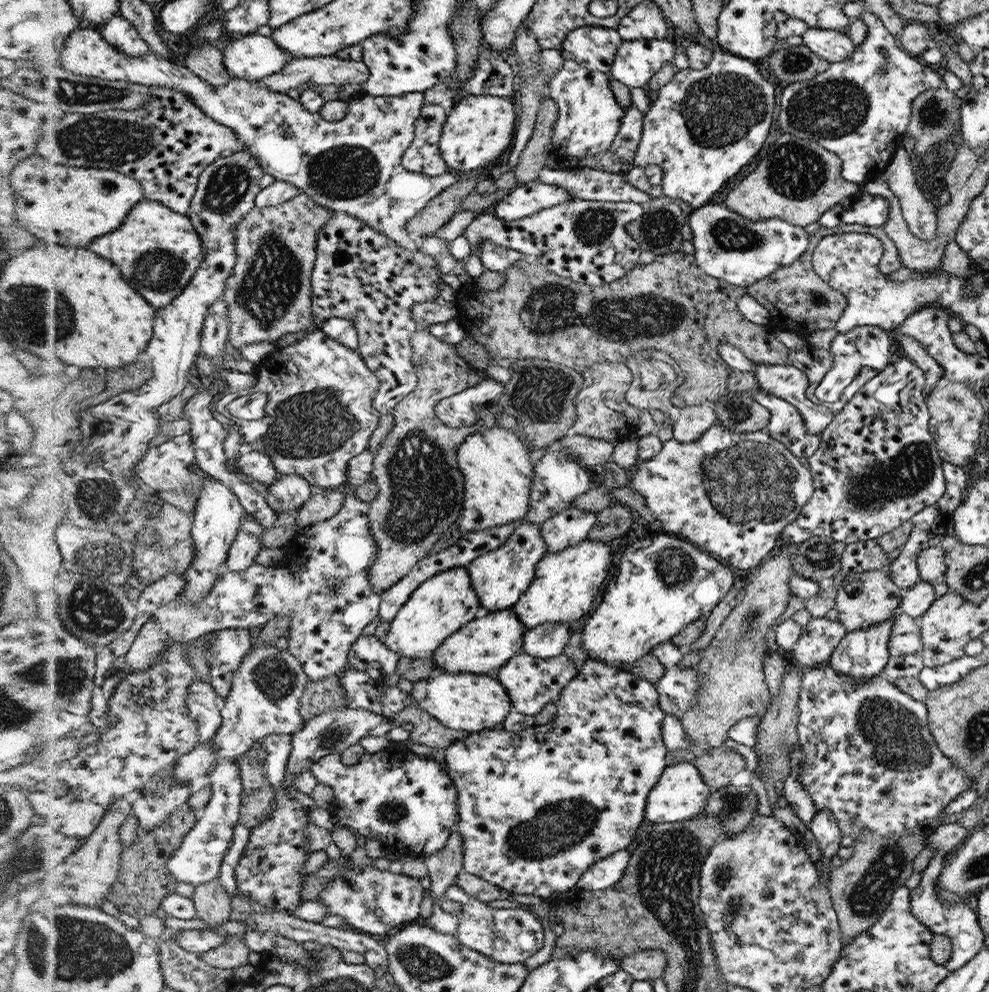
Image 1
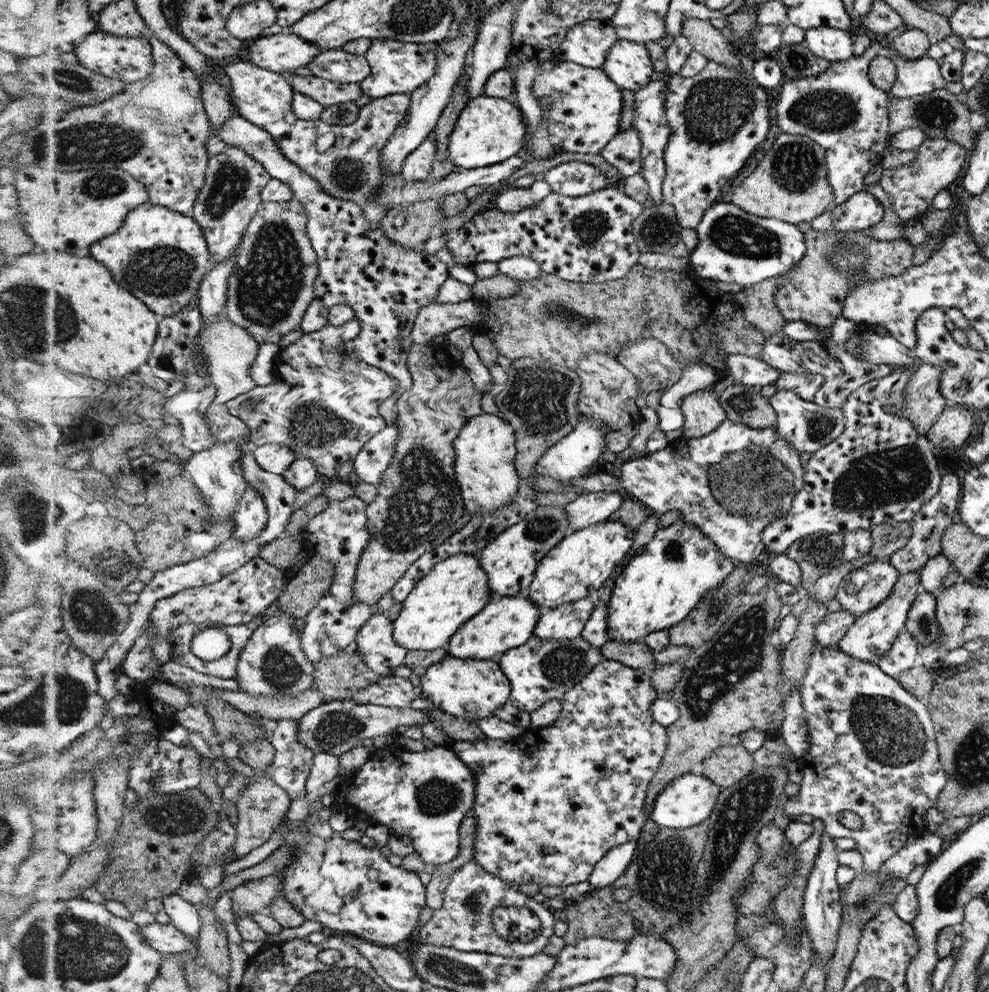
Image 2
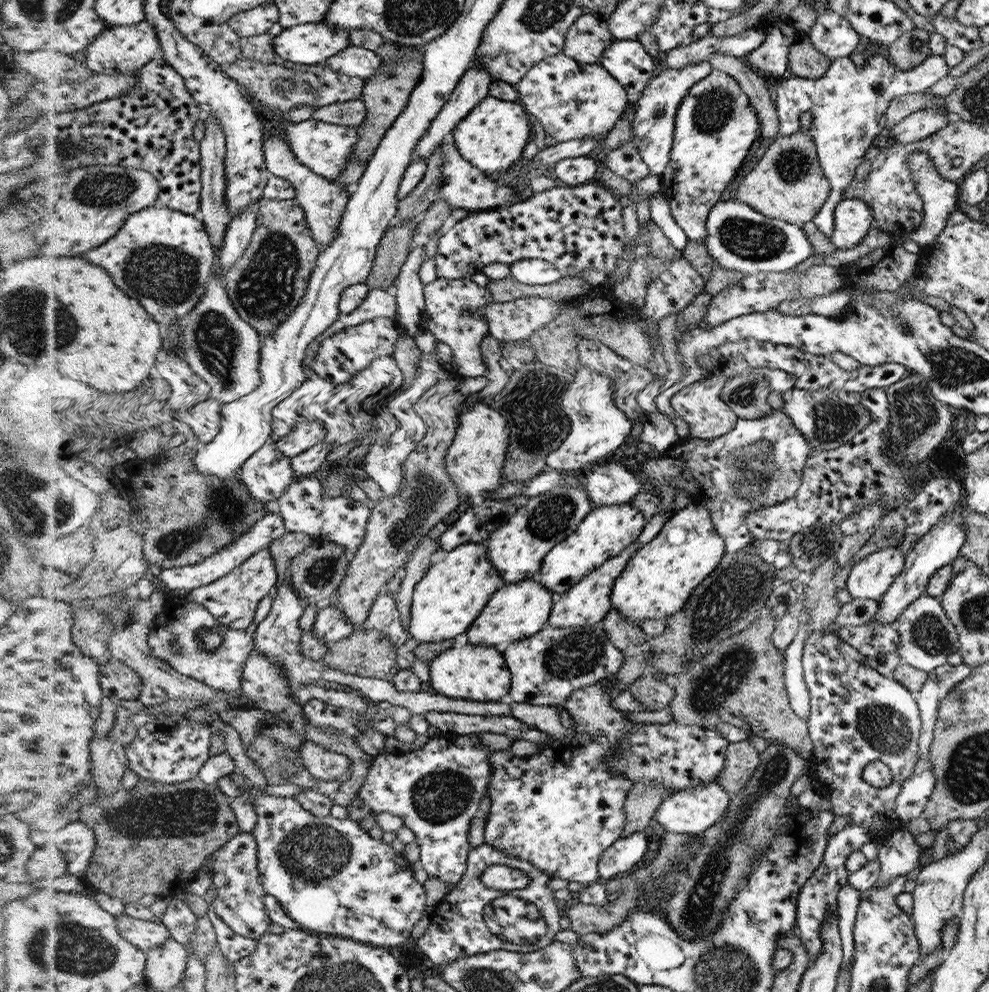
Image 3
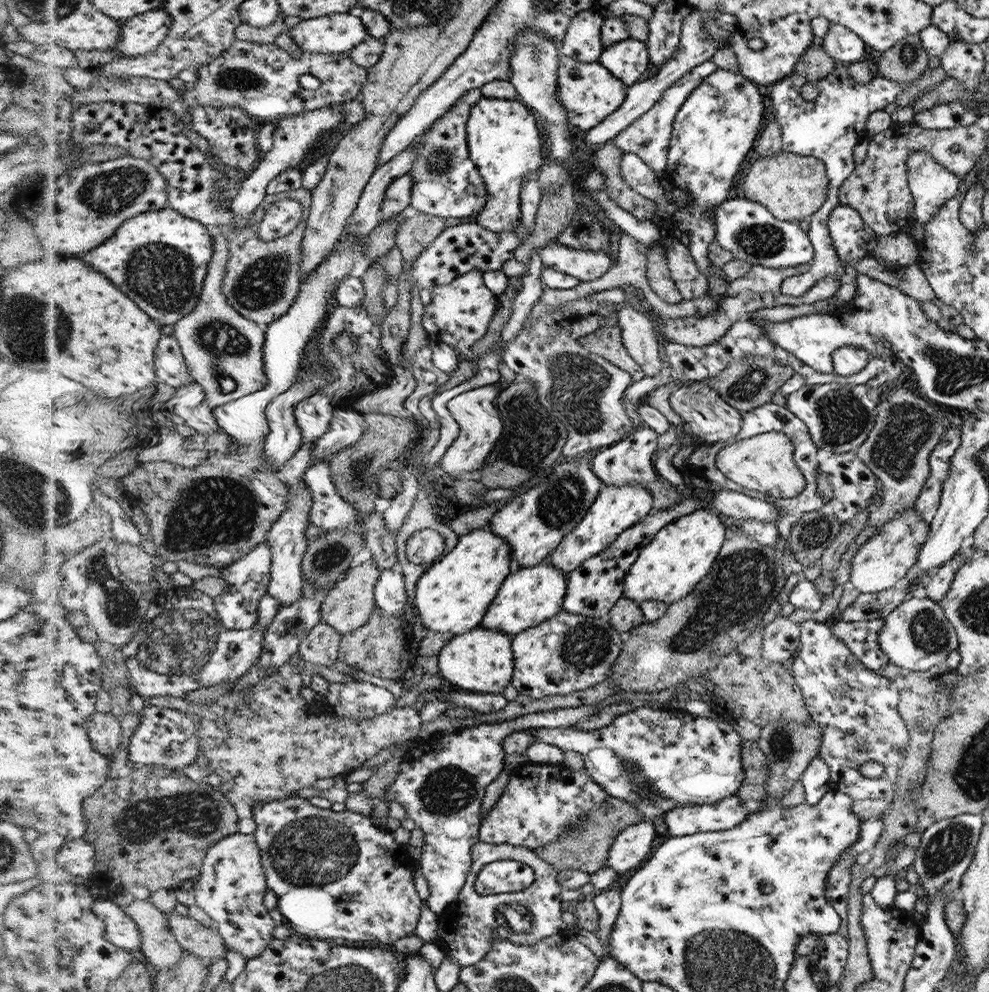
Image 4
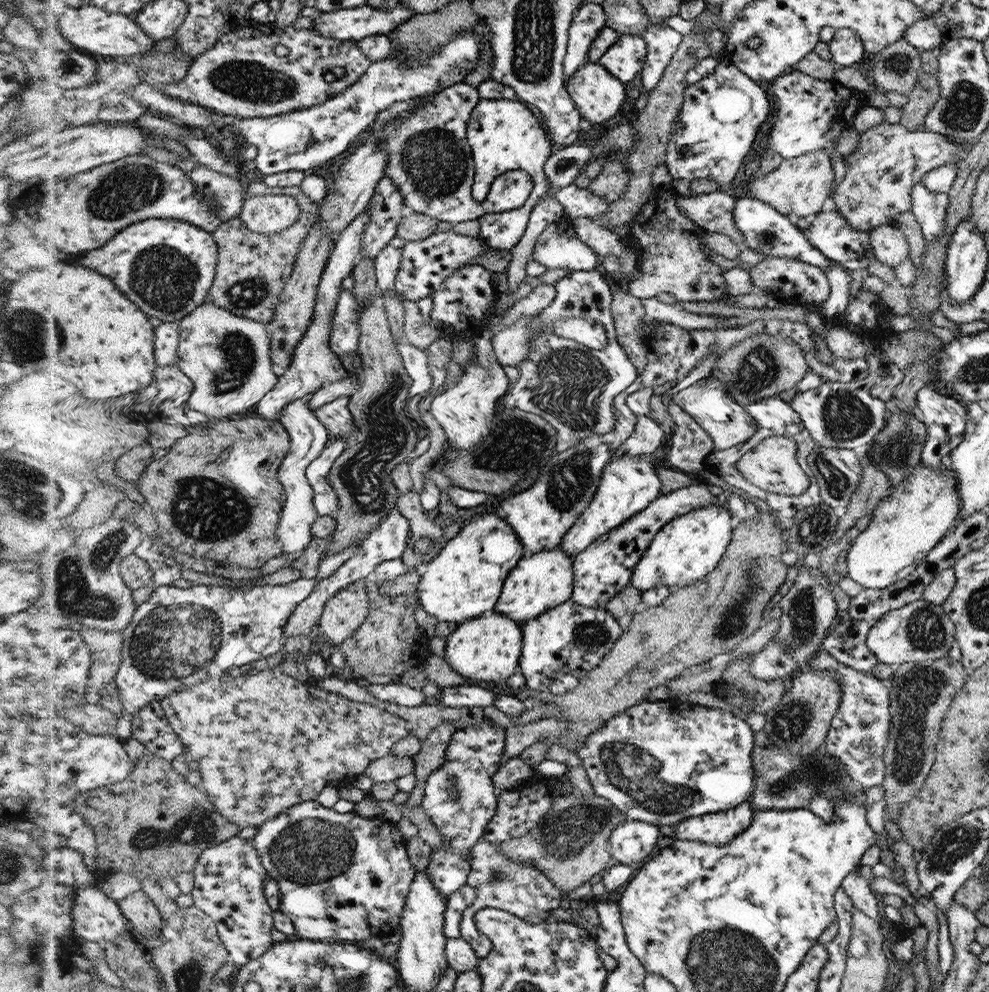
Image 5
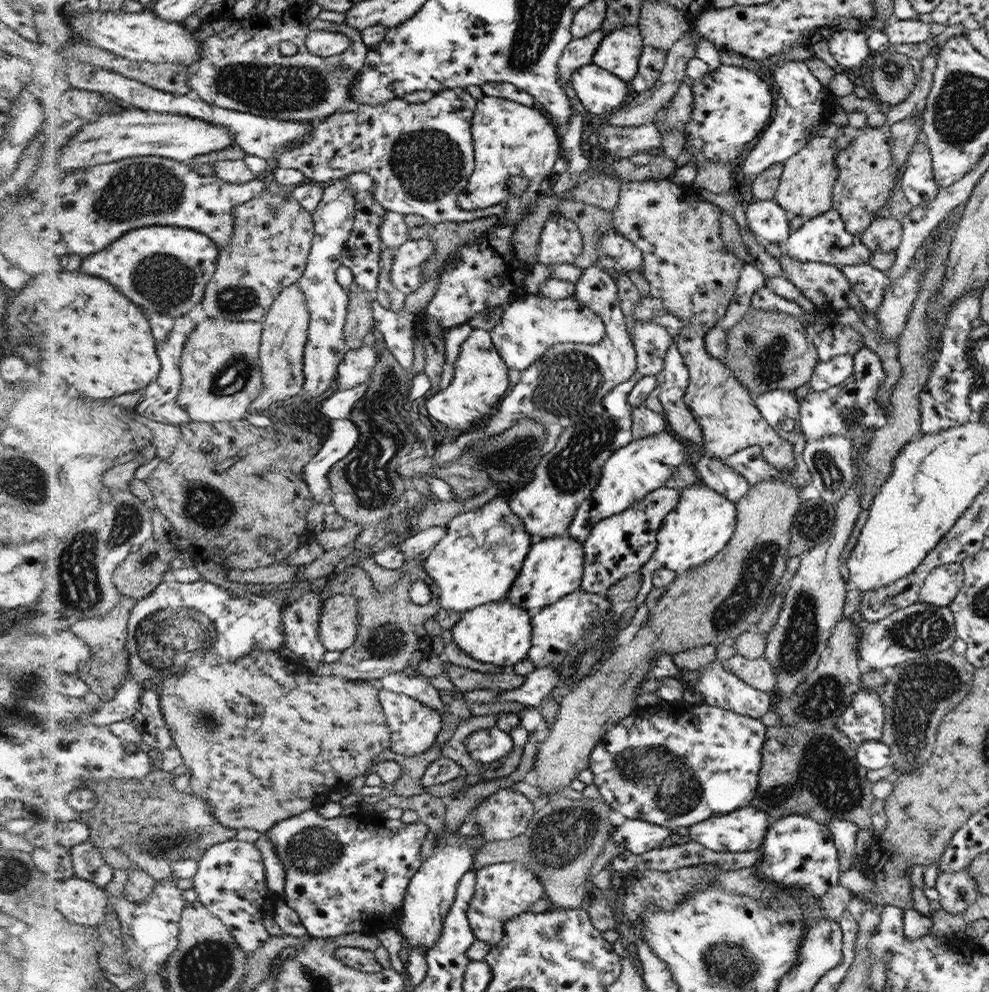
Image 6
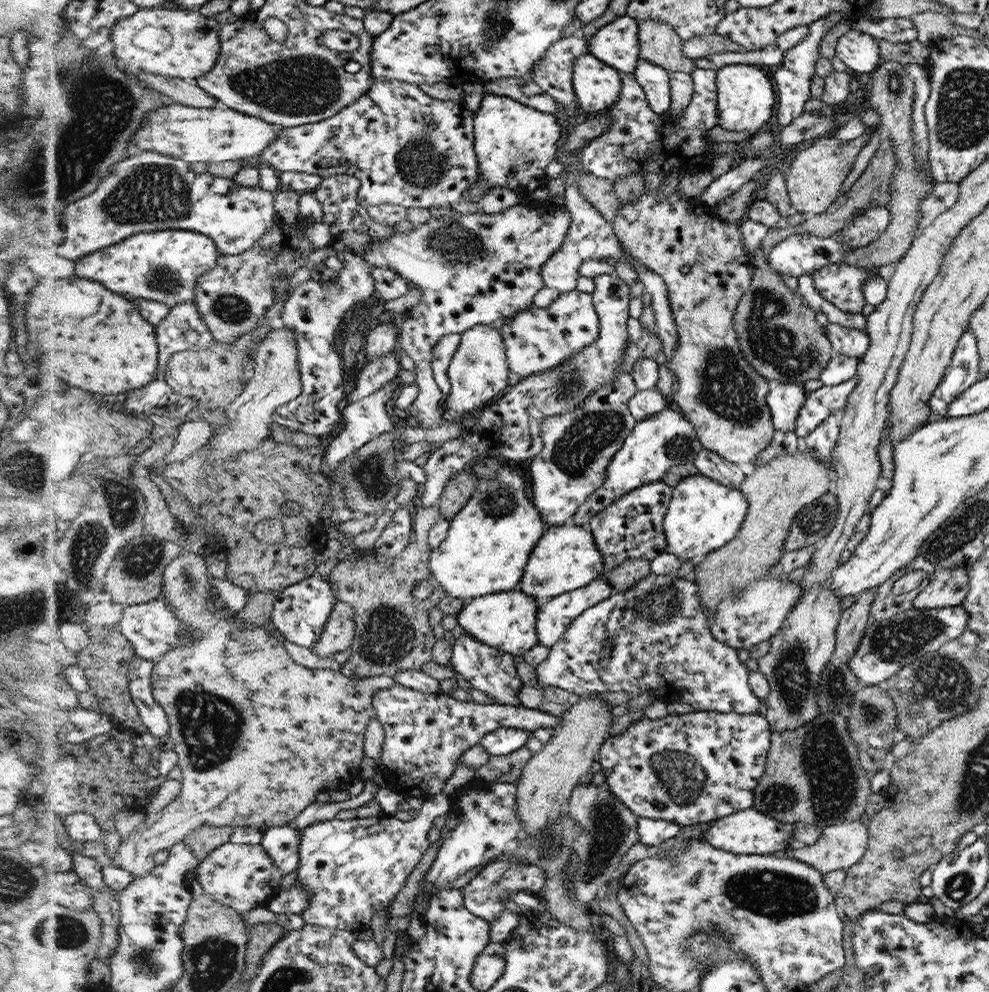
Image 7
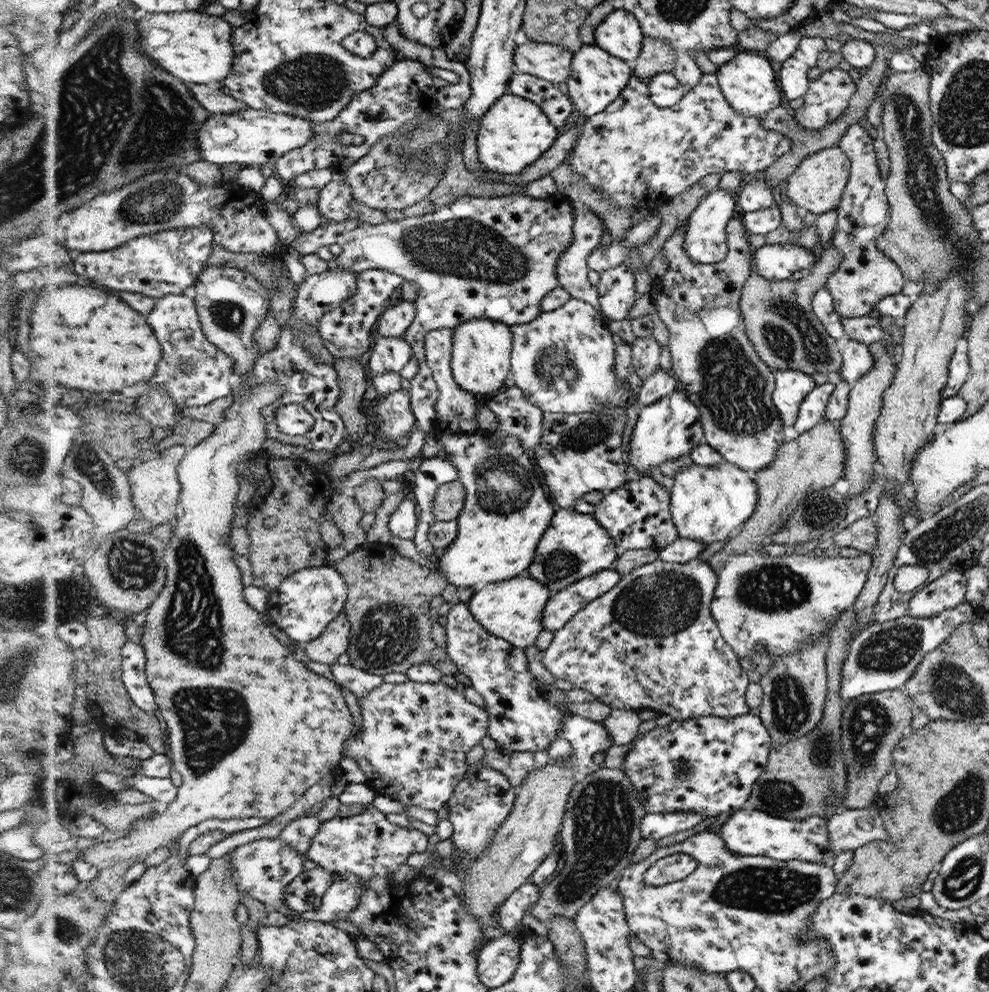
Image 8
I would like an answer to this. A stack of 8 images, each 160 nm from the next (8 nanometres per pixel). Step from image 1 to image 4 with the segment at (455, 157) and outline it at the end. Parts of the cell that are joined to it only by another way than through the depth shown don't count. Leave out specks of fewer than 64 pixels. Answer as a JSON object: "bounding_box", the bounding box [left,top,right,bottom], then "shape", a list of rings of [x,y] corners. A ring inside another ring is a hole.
{"bounding_box":[466,97,544,232],"shape":[[[482,97],[469,112],[466,123],[469,158],[474,162],[477,172],[483,178],[487,193],[487,203],[473,219],[488,230],[500,232],[513,229],[520,223],[520,190],[524,174],[540,169],[544,164],[544,156],[540,154],[540,130],[536,128],[536,120],[530,110],[520,104],[520,100],[506,101],[505,99]]]}

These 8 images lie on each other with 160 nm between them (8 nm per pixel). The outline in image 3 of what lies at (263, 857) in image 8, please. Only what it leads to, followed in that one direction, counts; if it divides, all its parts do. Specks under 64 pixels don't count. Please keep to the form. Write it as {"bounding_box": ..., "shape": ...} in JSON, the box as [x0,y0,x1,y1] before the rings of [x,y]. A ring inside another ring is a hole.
{"bounding_box":[212,833,273,940],"shape":[[[240,833],[215,854],[213,867],[216,898],[212,907],[238,934],[256,940],[269,933],[273,922],[265,903],[267,890],[261,875],[260,852],[254,833]]]}

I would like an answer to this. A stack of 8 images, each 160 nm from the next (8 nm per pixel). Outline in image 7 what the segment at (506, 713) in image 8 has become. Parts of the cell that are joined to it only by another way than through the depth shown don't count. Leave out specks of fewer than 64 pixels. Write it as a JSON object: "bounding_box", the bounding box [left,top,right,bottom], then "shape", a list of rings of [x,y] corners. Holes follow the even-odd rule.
{"bounding_box":[451,628,532,756],"shape":[[[459,628],[454,630],[454,634],[455,642],[452,646],[451,658],[453,670],[467,678],[474,688],[482,690],[482,692],[494,698],[495,703],[514,706],[522,705],[518,701],[516,694],[524,684],[519,679],[518,665],[514,664],[514,656],[472,639]],[[519,728],[496,729],[492,734],[481,738],[480,746],[487,749],[489,756],[504,756],[524,747],[532,730]]]}

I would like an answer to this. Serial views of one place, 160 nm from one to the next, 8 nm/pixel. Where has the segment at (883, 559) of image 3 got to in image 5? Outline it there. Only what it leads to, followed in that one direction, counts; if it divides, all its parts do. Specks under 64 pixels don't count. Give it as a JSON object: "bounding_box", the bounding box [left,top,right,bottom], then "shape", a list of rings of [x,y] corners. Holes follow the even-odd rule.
{"bounding_box":[847,460,962,589],"shape":[[[946,460],[941,468],[919,464],[904,482],[892,485],[889,494],[870,516],[870,525],[847,554],[848,578],[860,586],[882,589],[909,577],[955,526],[962,510],[957,475]]]}

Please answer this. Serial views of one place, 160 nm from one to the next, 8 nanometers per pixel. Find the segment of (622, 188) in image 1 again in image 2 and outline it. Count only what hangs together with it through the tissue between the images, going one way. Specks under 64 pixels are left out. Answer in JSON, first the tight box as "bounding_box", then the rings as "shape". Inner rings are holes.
{"bounding_box":[541,162,610,198],"shape":[[[566,162],[548,170],[541,179],[553,189],[570,198],[586,196],[601,188],[608,188],[610,182],[602,170],[586,162]]]}

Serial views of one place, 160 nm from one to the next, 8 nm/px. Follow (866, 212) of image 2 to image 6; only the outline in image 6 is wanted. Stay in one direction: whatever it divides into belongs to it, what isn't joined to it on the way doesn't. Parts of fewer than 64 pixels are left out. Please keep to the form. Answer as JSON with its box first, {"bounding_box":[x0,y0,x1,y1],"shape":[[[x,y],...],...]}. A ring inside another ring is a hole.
{"bounding_box":[782,209,872,267],"shape":[[[830,209],[814,218],[807,218],[805,224],[793,232],[793,236],[782,244],[784,255],[802,262],[824,262],[838,267],[853,264],[866,264],[872,251],[862,242],[858,235],[850,234],[845,229],[845,221],[841,214]]]}

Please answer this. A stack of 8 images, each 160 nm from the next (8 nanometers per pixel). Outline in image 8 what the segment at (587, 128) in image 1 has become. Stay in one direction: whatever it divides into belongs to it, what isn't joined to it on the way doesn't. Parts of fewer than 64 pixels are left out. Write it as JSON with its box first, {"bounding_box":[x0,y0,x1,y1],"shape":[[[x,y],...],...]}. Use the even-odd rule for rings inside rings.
{"bounding_box":[564,42,633,117],"shape":[[[594,42],[590,45],[583,45],[573,56],[572,74],[564,87],[566,94],[571,99],[578,112],[589,117],[601,113],[613,105],[625,91],[633,77],[633,68],[618,57],[610,55],[610,52],[602,50]]]}

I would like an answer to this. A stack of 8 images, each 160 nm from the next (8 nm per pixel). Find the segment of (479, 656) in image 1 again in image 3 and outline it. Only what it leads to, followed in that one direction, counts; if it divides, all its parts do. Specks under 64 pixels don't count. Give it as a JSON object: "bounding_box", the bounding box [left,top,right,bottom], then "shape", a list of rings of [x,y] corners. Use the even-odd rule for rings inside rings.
{"bounding_box":[468,579,556,652],"shape":[[[537,579],[518,583],[506,583],[493,594],[477,620],[469,626],[468,645],[494,647],[504,652],[514,642],[532,637],[544,628],[553,610],[556,596]]]}

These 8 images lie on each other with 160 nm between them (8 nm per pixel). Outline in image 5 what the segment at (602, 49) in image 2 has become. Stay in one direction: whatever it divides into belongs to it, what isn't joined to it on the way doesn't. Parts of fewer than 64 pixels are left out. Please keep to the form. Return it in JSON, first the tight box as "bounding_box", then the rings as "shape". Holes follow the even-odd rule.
{"bounding_box":[564,3,606,82],"shape":[[[588,3],[573,14],[573,24],[569,28],[567,52],[564,57],[564,82],[572,77],[580,66],[588,64],[590,46],[598,38],[598,34],[606,28],[605,9],[601,4]]]}

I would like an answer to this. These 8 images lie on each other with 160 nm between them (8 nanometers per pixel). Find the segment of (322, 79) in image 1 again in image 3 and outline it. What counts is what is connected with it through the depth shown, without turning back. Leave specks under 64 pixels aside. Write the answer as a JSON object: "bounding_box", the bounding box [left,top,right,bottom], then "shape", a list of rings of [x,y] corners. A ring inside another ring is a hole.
{"bounding_box":[322,45,382,79],"shape":[[[350,45],[336,56],[326,58],[322,64],[334,72],[366,79],[380,70],[382,56],[372,50]]]}

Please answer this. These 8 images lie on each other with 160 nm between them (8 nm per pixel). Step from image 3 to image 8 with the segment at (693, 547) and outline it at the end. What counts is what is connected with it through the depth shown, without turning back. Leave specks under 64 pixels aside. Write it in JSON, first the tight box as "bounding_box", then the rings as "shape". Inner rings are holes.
{"bounding_box":[674,460,759,545],"shape":[[[726,460],[718,466],[700,466],[693,463],[674,476],[674,480],[674,522],[678,522],[677,530],[681,538],[706,545],[720,542],[737,533],[757,510],[759,494],[752,473]]]}

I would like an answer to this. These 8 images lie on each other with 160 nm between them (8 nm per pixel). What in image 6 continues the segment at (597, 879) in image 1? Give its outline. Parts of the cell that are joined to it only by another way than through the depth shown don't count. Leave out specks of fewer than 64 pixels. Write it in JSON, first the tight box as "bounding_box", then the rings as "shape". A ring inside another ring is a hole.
{"bounding_box":[611,819,671,855],"shape":[[[626,819],[611,834],[611,840],[623,844],[627,852],[640,855],[649,850],[665,845],[671,829],[646,822],[645,820]]]}

